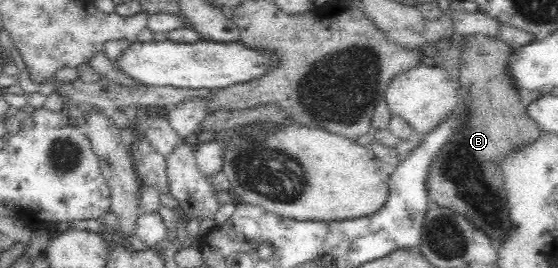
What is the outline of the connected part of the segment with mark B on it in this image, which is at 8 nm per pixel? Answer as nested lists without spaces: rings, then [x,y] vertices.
[[[469,35],[469,37],[464,37],[463,45],[461,45],[461,69],[459,69],[459,81],[457,83],[458,90],[464,90],[467,93],[463,102],[459,103],[460,109],[464,111],[460,126],[456,129],[457,133],[453,135],[453,141],[449,141],[447,145],[445,145],[445,149],[441,149],[441,153],[435,156],[431,167],[429,168],[429,173],[427,176],[427,191],[428,191],[428,199],[436,205],[447,208],[447,211],[453,213],[459,213],[464,215],[475,228],[483,231],[485,236],[489,237],[489,240],[493,241],[495,244],[495,251],[497,251],[497,246],[502,244],[502,241],[505,239],[505,234],[510,232],[510,229],[514,226],[512,221],[509,221],[509,206],[507,205],[507,192],[505,189],[505,181],[503,181],[503,175],[501,175],[501,169],[499,169],[499,165],[501,165],[502,161],[511,153],[517,153],[521,147],[527,147],[527,145],[531,145],[531,143],[535,143],[537,139],[541,137],[541,131],[535,124],[535,121],[531,119],[531,117],[527,116],[527,101],[525,97],[519,93],[517,90],[517,86],[512,81],[510,74],[508,73],[508,59],[511,53],[513,52],[513,48],[509,47],[503,41],[499,39],[490,39],[489,37],[484,37],[483,35]]]

